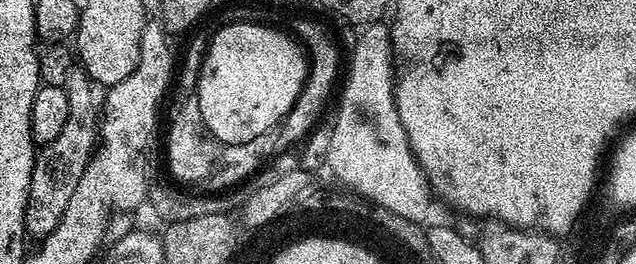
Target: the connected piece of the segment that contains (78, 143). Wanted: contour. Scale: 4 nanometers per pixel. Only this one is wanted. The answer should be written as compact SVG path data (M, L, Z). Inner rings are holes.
M73 70L63 88L66 90L66 102L70 102L66 123L54 137L54 142L43 145L37 151L30 178L28 205L24 211L24 230L29 237L49 236L58 222L62 222L62 214L66 214L66 206L70 206L70 198L74 198L74 190L78 190L78 182L82 182L82 174L88 169L98 147L102 108L98 96L96 100L94 81L83 70Z

